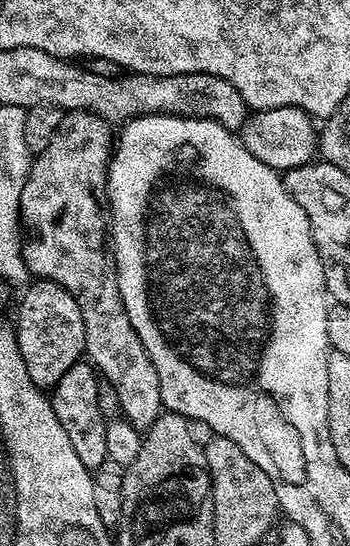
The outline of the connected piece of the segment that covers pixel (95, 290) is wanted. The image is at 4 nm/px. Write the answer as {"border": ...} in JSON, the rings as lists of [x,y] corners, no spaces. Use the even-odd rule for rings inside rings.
{"border":[[[87,109],[69,110],[63,116],[60,127],[56,127],[52,143],[48,143],[46,150],[33,158],[30,174],[20,195],[23,226],[28,230],[29,236],[30,233],[34,236],[31,241],[29,238],[25,242],[24,252],[27,270],[35,278],[60,283],[80,303],[86,332],[85,356],[104,378],[105,384],[114,388],[119,397],[121,416],[138,430],[145,431],[157,419],[158,414],[163,412],[164,406],[156,367],[152,367],[152,359],[148,351],[144,351],[144,343],[140,343],[140,335],[136,335],[128,319],[128,311],[124,311],[114,259],[108,248],[108,217],[104,212],[102,196],[106,187],[106,168],[109,167],[112,156],[110,129],[111,122],[97,113],[90,113]]]}

